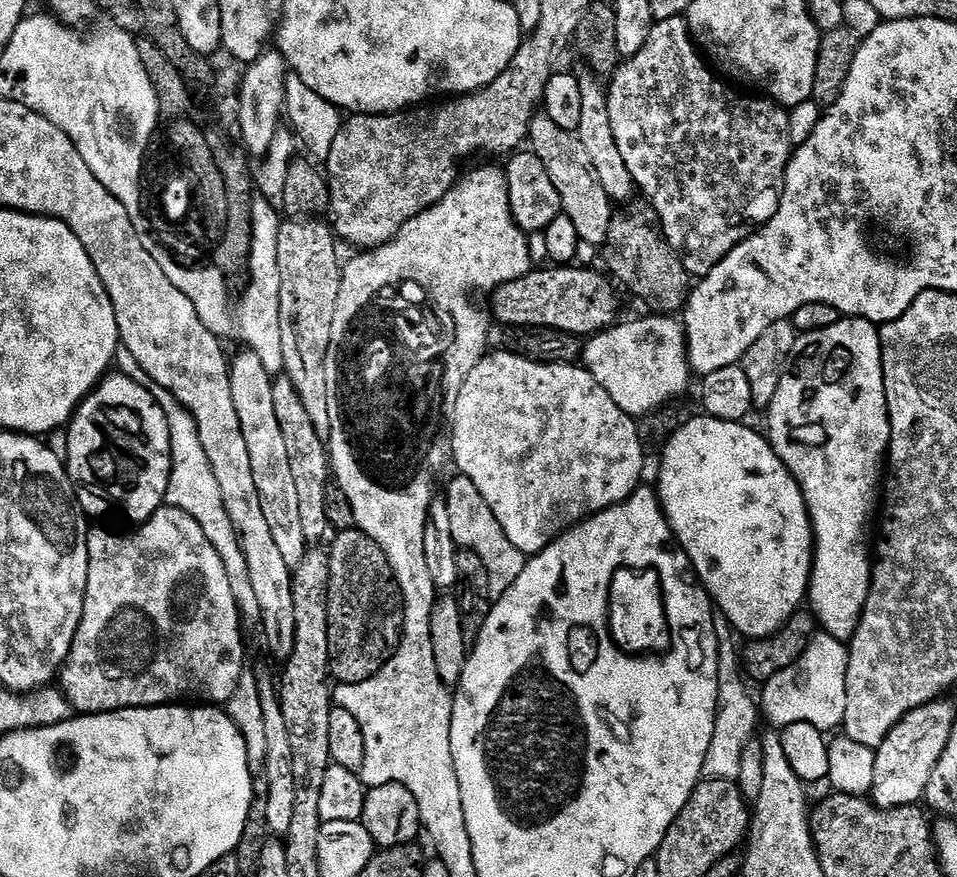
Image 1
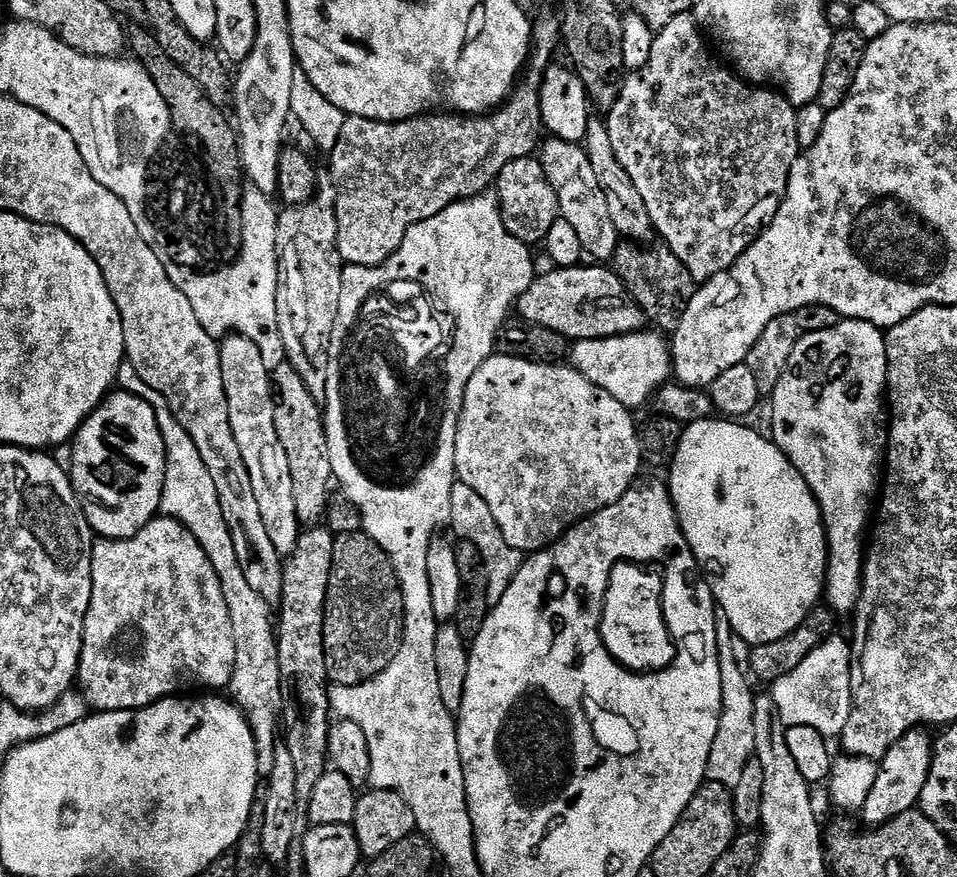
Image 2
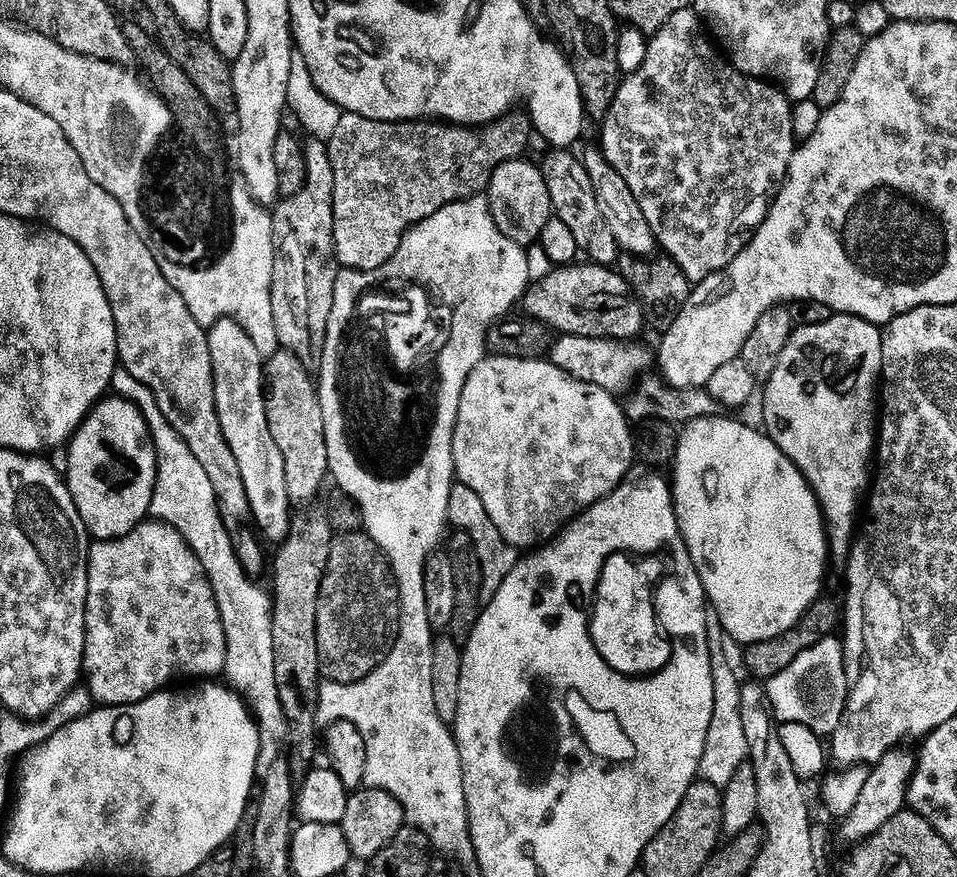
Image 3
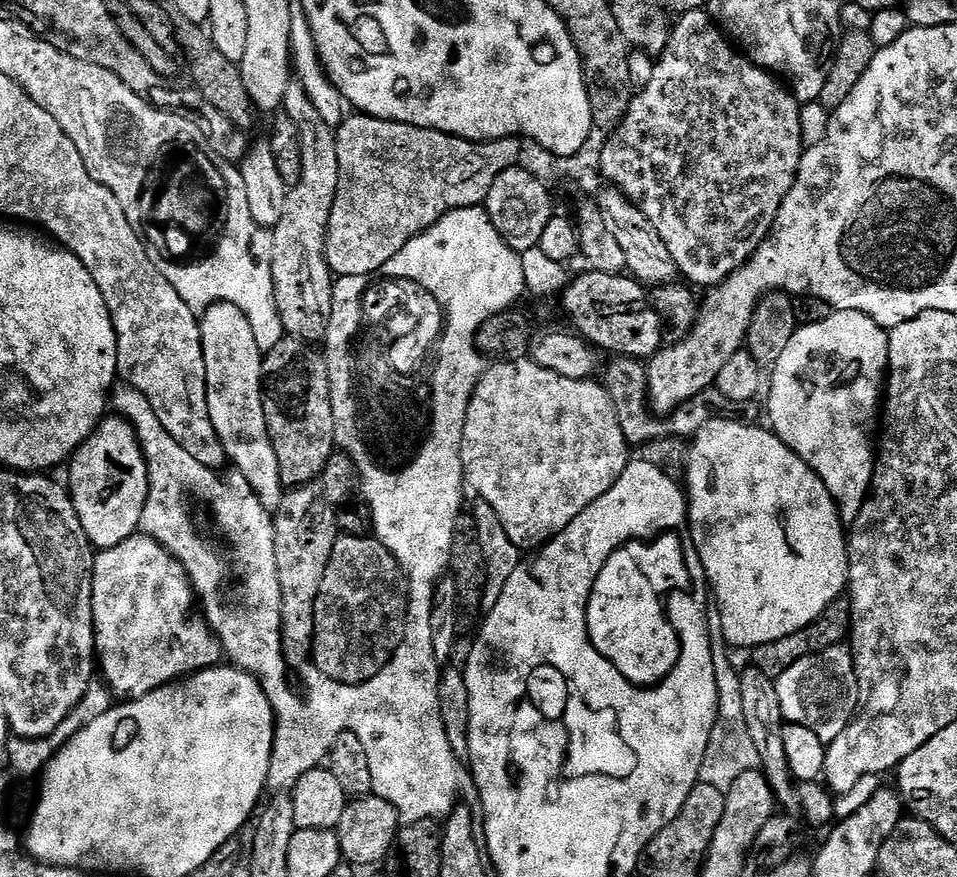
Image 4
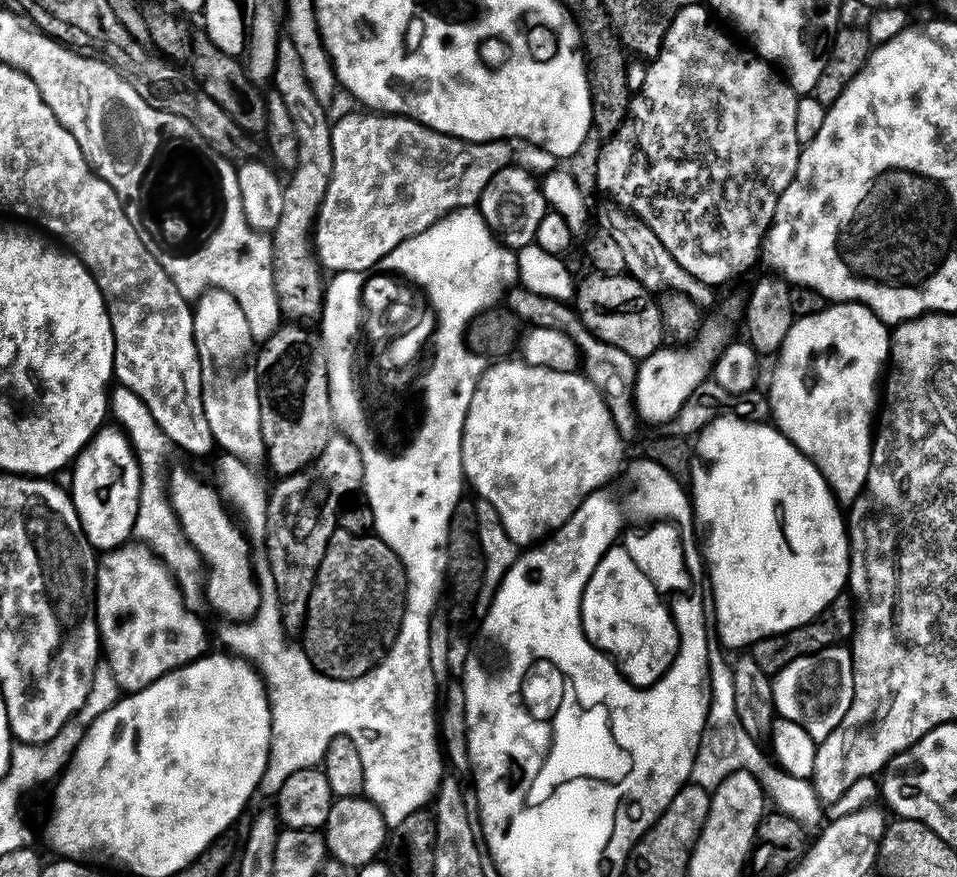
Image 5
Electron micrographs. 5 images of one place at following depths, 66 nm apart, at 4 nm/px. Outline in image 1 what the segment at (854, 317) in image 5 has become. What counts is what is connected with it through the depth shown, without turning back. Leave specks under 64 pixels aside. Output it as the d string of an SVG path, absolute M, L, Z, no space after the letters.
M848 318L843 322L823 328L820 332L811 333L808 349L801 351L795 357L790 371L780 377L780 385L772 399L771 408L767 409L768 432L767 439L778 458L790 470L792 477L799 482L804 492L804 501L808 503L808 516L812 519L814 533L814 563L812 565L812 582L808 585L807 603L811 611L818 617L818 624L827 635L843 642L851 642L860 629L861 617L869 607L868 599L872 593L872 569L874 567L874 552L868 548L868 527L872 524L872 515L876 512L876 499L880 496L880 471L885 471L888 447L892 443L892 418L890 415L890 399L888 385L884 381L884 350L880 347L880 334L877 325L870 320Z

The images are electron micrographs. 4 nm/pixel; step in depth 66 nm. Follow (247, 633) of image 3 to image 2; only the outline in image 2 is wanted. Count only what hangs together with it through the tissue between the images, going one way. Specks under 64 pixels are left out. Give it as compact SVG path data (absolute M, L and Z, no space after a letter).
M171 414L163 417L160 432L164 435L164 443L168 450L160 512L167 519L176 520L182 526L186 526L186 530L190 530L190 534L198 540L202 550L206 552L206 558L210 558L220 579L226 606L230 610L236 649L240 652L272 653L272 644L278 635L274 627L273 609L258 593L250 590L250 582L246 582L246 574L242 574L242 566L234 550L232 534L228 531L222 506L218 502L218 490L214 490L214 478L210 478L210 470L206 470L206 462L202 462L202 454L198 454L186 430L182 430L182 426Z

